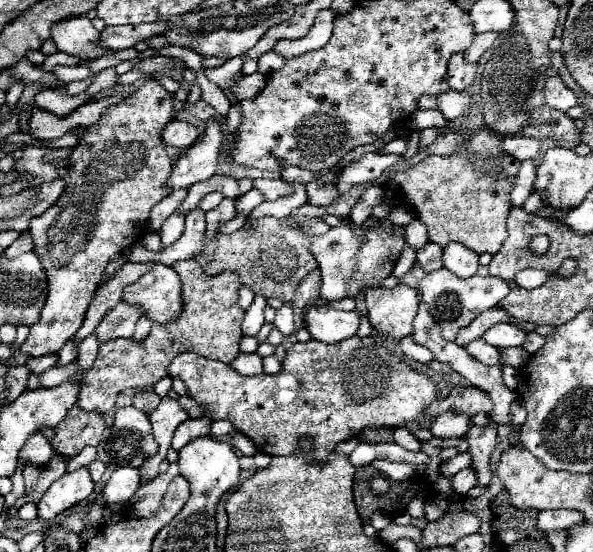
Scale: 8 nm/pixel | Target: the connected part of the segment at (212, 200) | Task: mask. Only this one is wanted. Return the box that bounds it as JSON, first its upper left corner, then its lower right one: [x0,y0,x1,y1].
[199,191,225,211]

